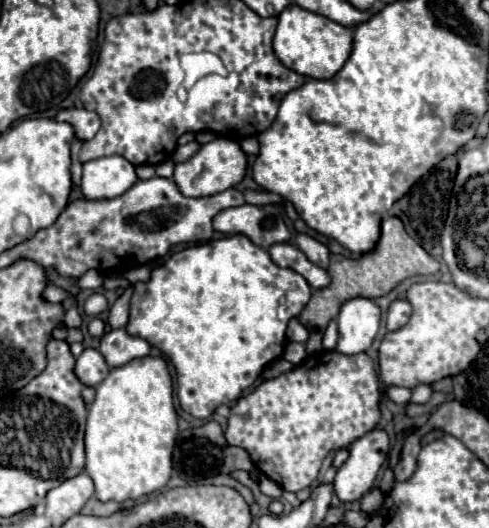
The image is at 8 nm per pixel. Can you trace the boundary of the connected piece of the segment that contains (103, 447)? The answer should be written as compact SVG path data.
M141 357L123 367L111 369L105 381L97 385L95 401L87 413L85 429L85 473L95 483L95 497L101 503L139 499L165 487L172 474L172 455L177 437L177 413L173 407L173 385L167 363L161 357Z

